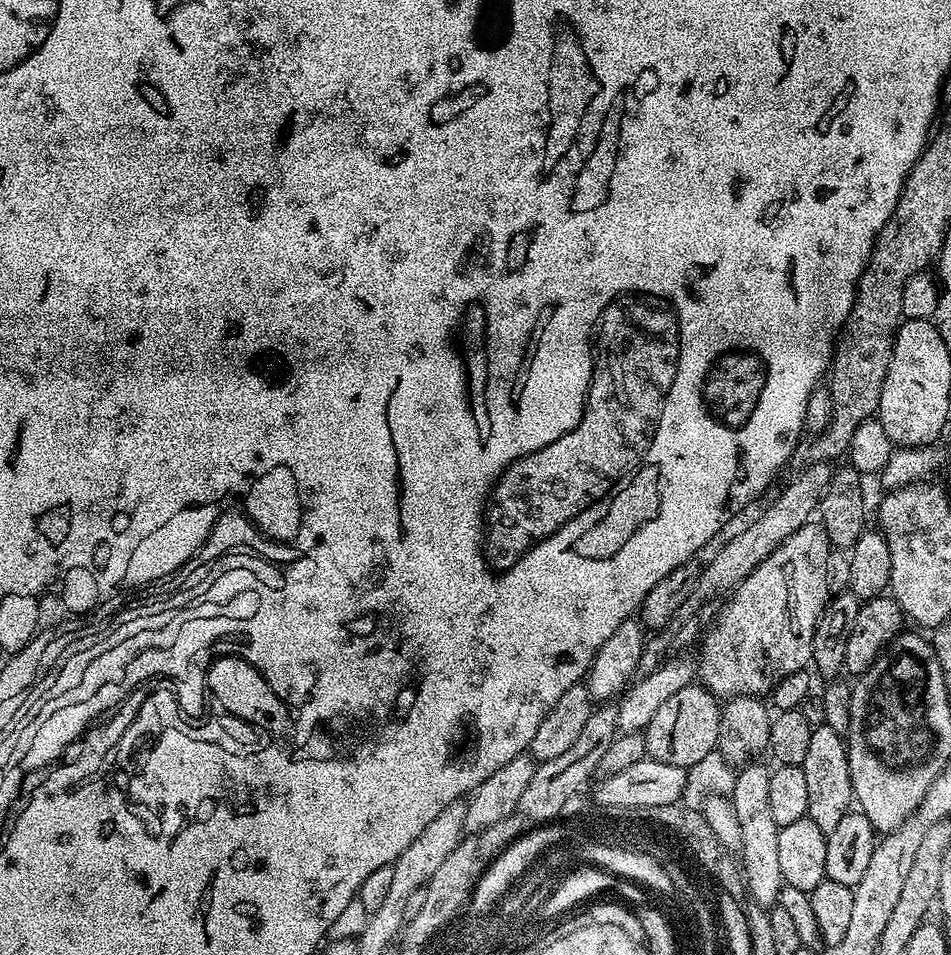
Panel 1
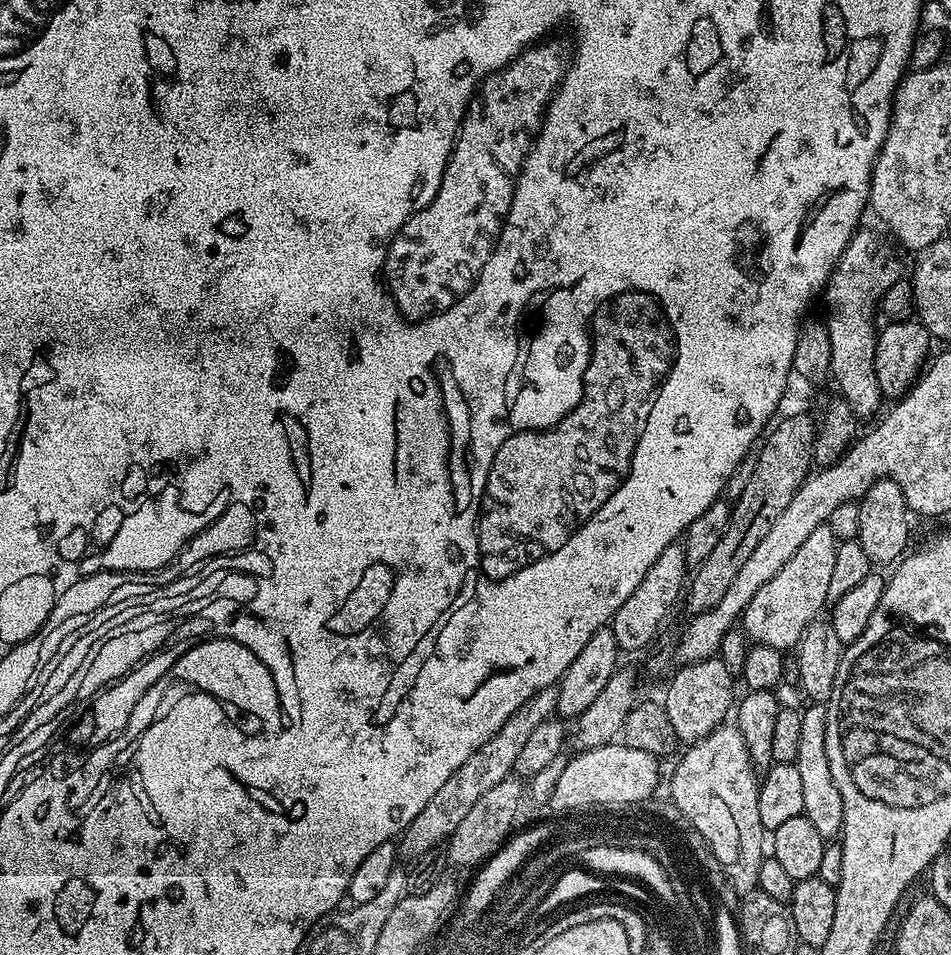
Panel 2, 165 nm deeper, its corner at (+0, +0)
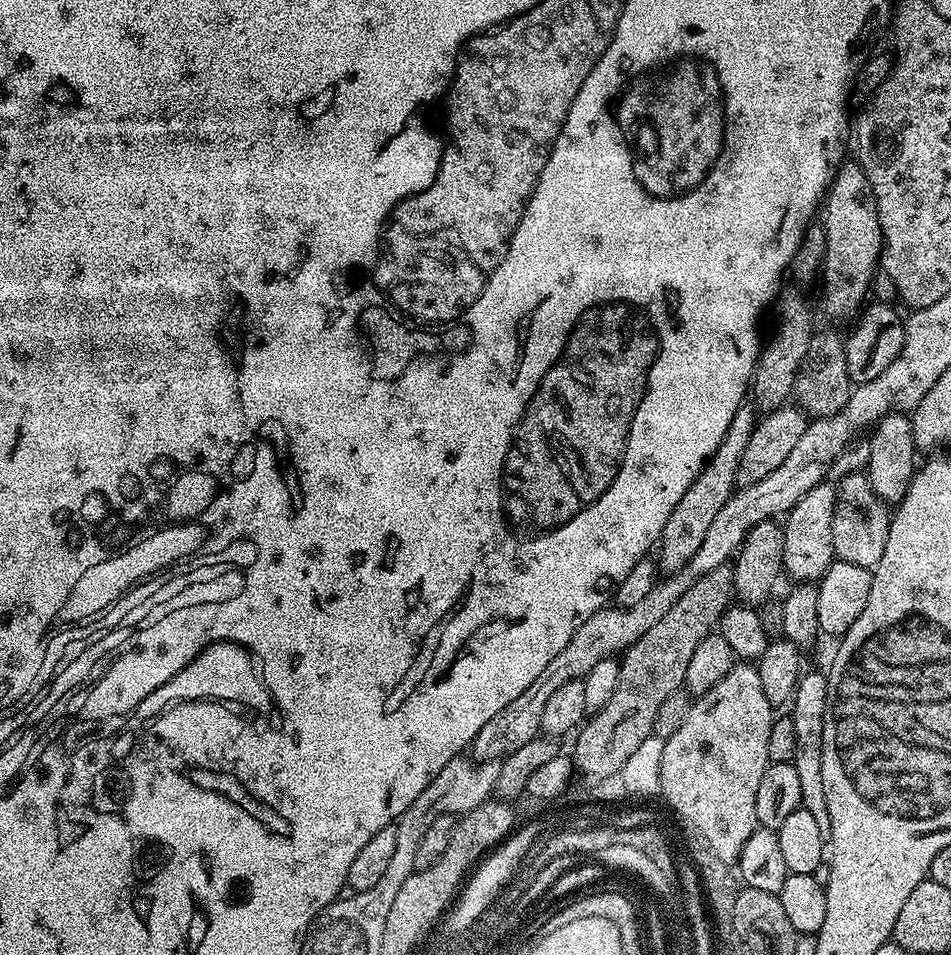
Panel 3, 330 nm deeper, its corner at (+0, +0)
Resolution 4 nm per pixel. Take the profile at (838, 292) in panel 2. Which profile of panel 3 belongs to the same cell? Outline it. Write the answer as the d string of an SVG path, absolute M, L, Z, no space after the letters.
M859 162L851 163L841 163L835 169L822 204L822 225L826 236L822 269L824 308L834 319L849 321L859 317L869 299L872 279L880 263L880 249L884 246L884 235L878 222L878 206L874 202L874 190L870 190L870 178L866 178Z

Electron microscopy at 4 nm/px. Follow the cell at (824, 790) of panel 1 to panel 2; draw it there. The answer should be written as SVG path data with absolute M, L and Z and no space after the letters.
M812 702L808 706L809 708L803 709L802 712L802 734L800 734L798 758L795 762L802 781L802 806L804 807L802 815L814 825L814 830L818 830L818 834L822 834L824 841L832 842L843 833L844 815L842 814L842 794L838 794L838 786L834 786L834 774L830 774L830 758L826 758L826 714L828 709L820 702Z

